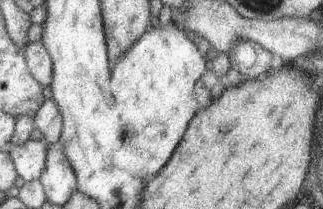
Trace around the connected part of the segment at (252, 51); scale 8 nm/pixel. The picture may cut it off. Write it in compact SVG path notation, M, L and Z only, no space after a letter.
M252 41L236 43L227 55L230 59L230 66L243 74L246 79L256 79L270 69L271 54L260 44Z

